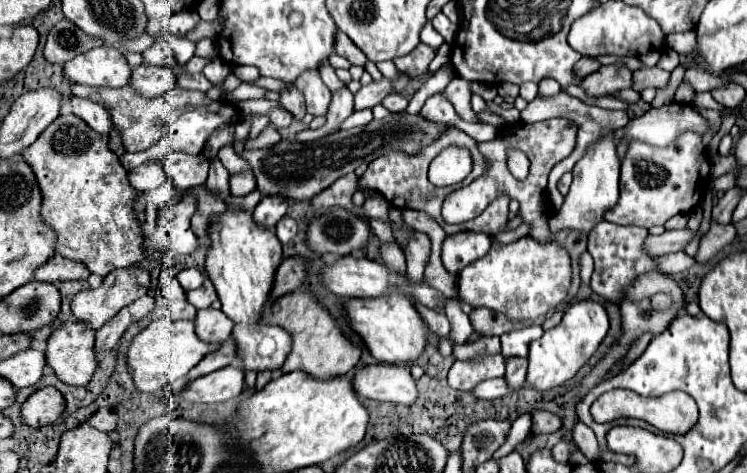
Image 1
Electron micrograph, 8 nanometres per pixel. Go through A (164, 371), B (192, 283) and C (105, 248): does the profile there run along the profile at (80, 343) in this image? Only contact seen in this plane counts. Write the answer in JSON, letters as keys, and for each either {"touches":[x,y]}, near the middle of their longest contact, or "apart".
{"A":"apart","B":"apart","C":"apart"}

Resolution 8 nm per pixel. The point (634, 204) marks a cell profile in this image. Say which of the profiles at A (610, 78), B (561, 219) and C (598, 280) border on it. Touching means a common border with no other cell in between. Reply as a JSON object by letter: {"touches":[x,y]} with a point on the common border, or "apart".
{"A":"apart","B":{"touches":[618,190]},"C":{"touches":[625,225]}}

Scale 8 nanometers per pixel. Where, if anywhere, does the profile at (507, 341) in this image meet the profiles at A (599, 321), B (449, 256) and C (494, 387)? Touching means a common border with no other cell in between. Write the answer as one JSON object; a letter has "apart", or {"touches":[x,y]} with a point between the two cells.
{"A":{"touches":[531,342]},"B":"apart","C":"apart"}

